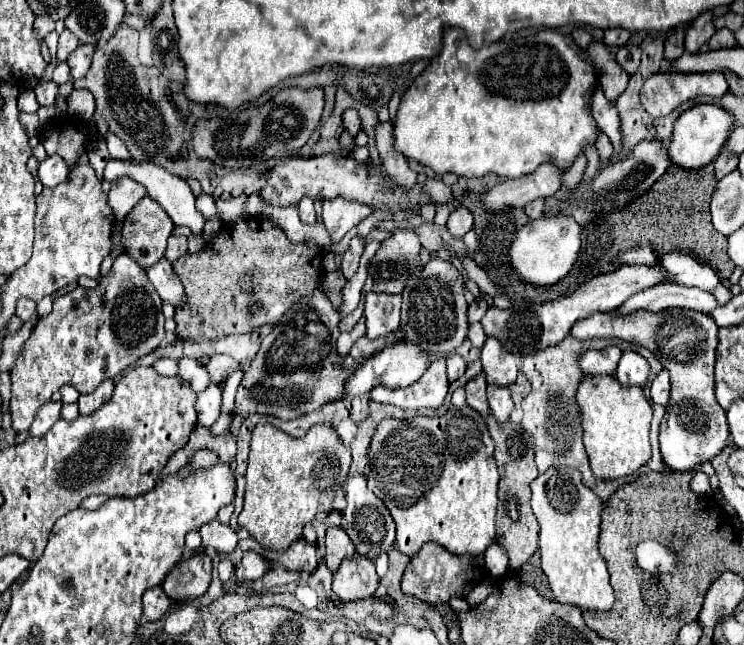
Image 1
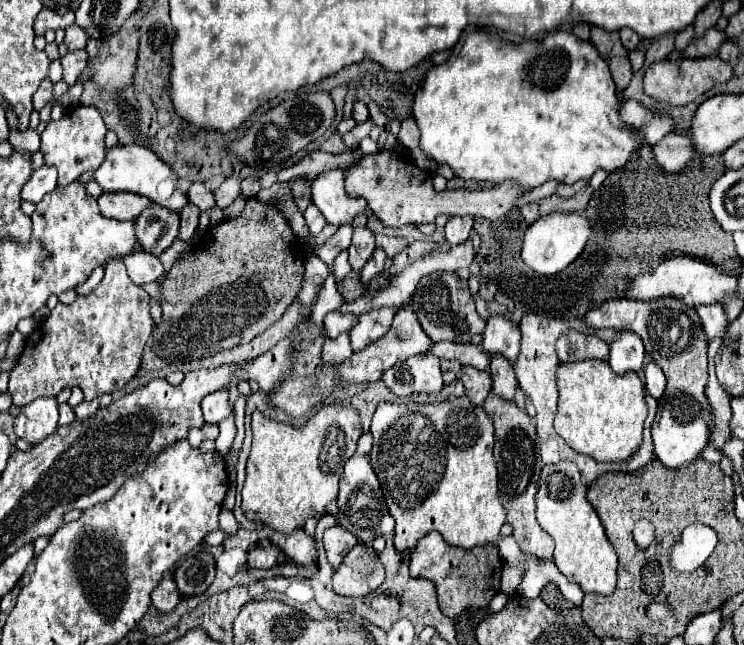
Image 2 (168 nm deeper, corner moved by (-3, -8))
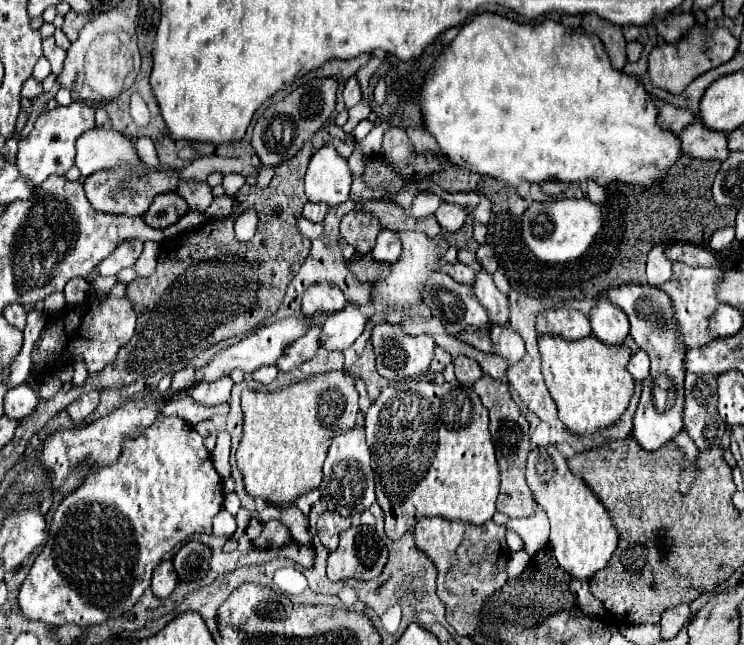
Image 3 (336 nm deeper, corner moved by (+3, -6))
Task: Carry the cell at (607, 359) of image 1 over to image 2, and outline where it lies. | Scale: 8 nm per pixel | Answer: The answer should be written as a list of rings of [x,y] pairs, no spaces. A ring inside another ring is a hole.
[[[568,330],[556,342],[556,354],[560,360],[566,360],[566,362],[574,362],[574,360],[582,360],[582,358],[606,360],[608,344],[594,334]]]

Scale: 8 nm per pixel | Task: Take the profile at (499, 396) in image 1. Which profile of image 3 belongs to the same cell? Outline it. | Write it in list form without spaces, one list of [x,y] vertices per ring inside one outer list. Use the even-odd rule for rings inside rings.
[[[492,326],[490,338],[492,338],[492,354],[502,356],[508,362],[508,366],[516,364],[526,352],[524,342],[520,340],[520,334],[514,332],[510,326],[508,328]]]

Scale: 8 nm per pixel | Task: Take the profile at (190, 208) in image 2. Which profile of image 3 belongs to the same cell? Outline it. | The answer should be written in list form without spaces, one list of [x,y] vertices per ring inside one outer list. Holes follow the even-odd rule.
[[[182,180],[176,188],[178,196],[184,198],[184,202],[188,204],[188,210],[196,210],[196,212],[204,212],[210,202],[212,202],[212,192],[210,192],[210,186],[206,182],[186,182]]]

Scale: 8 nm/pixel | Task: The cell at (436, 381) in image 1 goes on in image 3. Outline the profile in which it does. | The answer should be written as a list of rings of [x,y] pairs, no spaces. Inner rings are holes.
[[[382,322],[374,328],[372,346],[376,354],[378,374],[390,382],[420,378],[424,372],[430,370],[430,362],[434,358],[434,342],[430,336],[404,336],[398,326],[392,326],[388,322]]]

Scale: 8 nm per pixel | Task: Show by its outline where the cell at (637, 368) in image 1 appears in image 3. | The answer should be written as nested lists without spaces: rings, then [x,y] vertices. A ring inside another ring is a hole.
[[[604,296],[596,300],[596,306],[590,314],[590,324],[594,336],[608,346],[622,346],[626,336],[630,334],[628,316],[624,316],[624,312],[618,310],[614,304],[608,304]]]

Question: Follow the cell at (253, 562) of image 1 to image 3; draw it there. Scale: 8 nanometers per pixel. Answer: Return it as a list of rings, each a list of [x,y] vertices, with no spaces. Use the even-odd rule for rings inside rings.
[[[272,522],[262,524],[260,536],[252,544],[258,550],[270,550],[270,548],[282,548],[286,542],[288,542],[288,528],[284,528],[284,524],[280,522]]]

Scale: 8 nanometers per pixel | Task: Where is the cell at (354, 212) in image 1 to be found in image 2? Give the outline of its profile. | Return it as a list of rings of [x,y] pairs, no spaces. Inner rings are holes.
[[[342,168],[320,172],[312,180],[312,202],[326,216],[328,224],[336,226],[352,222],[358,212],[368,208],[364,198],[354,198],[346,192]]]

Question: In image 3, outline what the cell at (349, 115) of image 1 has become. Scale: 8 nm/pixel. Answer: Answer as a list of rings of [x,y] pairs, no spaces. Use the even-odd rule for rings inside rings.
[[[350,78],[346,82],[346,88],[344,88],[344,104],[346,104],[346,108],[352,108],[360,100],[362,100],[362,96],[360,96],[360,84],[358,84],[356,78]]]

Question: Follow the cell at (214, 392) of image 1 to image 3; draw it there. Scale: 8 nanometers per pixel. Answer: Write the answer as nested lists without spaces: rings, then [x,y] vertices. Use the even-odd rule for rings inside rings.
[[[226,376],[224,380],[216,380],[212,384],[198,384],[188,394],[202,406],[218,406],[230,400],[230,390],[232,390],[232,380],[230,376]]]

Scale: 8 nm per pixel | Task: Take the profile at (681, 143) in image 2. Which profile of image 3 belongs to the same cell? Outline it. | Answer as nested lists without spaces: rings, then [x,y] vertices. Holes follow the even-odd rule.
[[[696,118],[688,128],[684,128],[678,134],[682,154],[690,158],[716,158],[726,160],[728,158],[728,146],[726,146],[726,134],[720,132],[708,132],[708,128],[702,126],[702,122]]]

